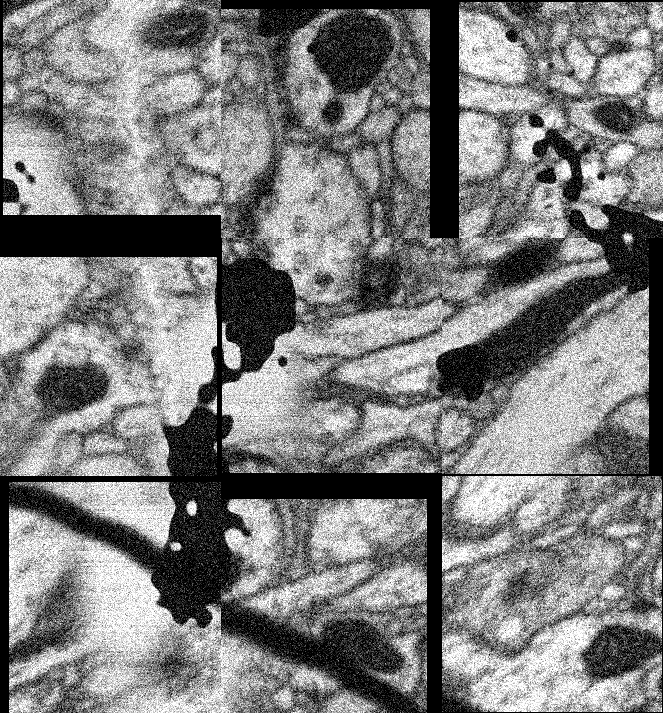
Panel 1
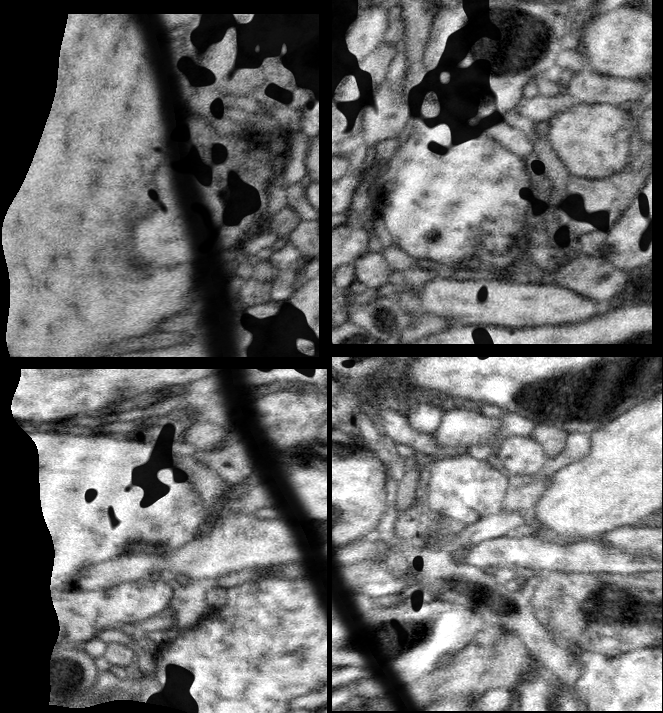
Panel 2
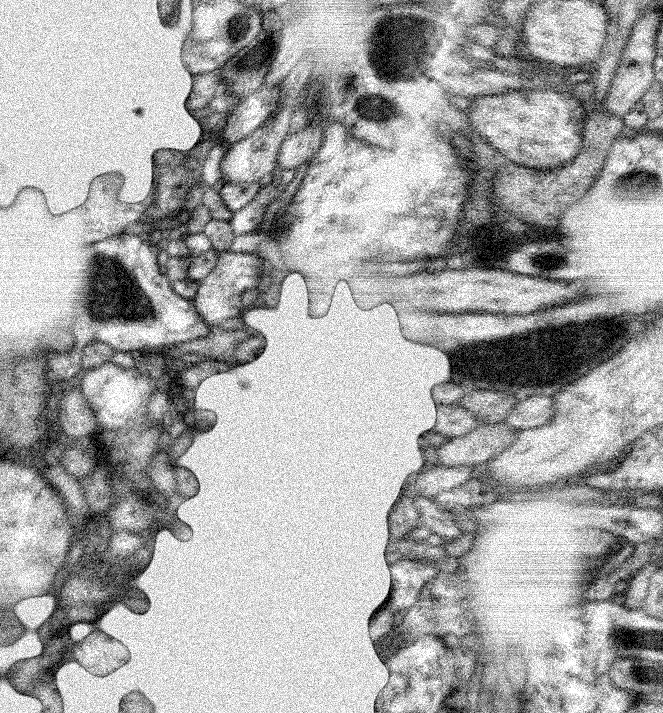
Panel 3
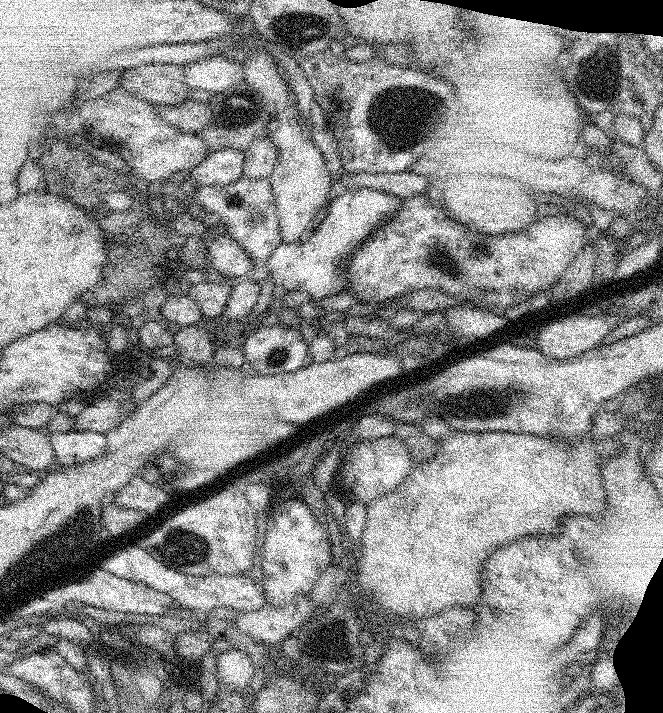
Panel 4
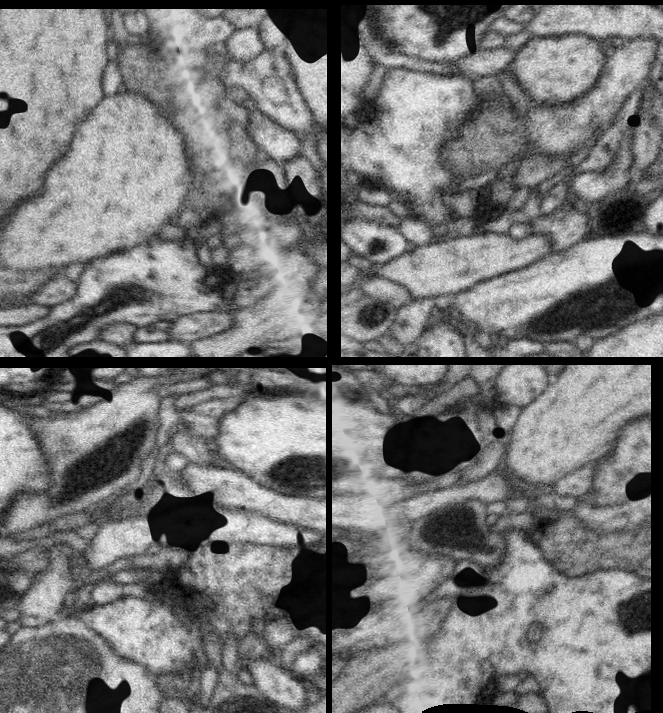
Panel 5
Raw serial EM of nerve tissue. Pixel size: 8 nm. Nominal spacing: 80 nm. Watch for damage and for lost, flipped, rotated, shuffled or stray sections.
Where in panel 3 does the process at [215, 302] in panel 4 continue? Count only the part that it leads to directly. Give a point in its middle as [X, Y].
[220, 234]

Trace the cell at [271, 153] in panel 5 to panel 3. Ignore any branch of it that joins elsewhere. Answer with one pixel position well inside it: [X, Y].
[238, 197]

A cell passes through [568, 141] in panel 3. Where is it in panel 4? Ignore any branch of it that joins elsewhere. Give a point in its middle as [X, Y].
[485, 203]

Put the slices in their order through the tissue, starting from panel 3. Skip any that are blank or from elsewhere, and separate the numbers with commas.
3, 2, 1, 5, 4

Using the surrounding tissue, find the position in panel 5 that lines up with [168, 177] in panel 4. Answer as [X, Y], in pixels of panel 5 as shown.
[195, 57]

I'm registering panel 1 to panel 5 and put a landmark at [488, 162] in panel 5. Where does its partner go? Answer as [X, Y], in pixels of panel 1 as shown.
[367, 241]

